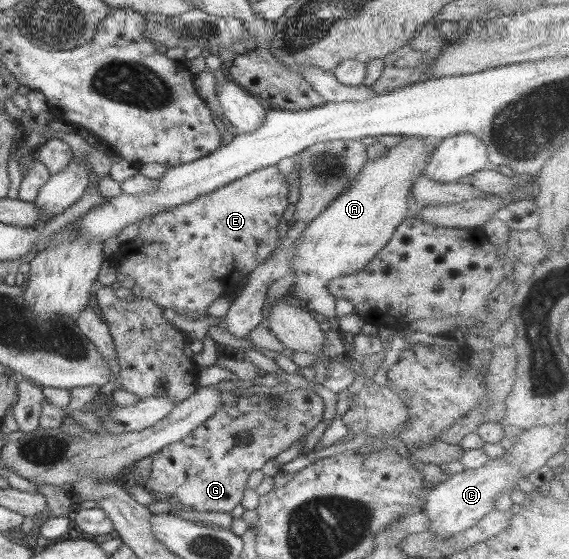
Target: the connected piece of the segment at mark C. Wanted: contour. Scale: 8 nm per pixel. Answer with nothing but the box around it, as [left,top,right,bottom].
[421,459,520,539]

